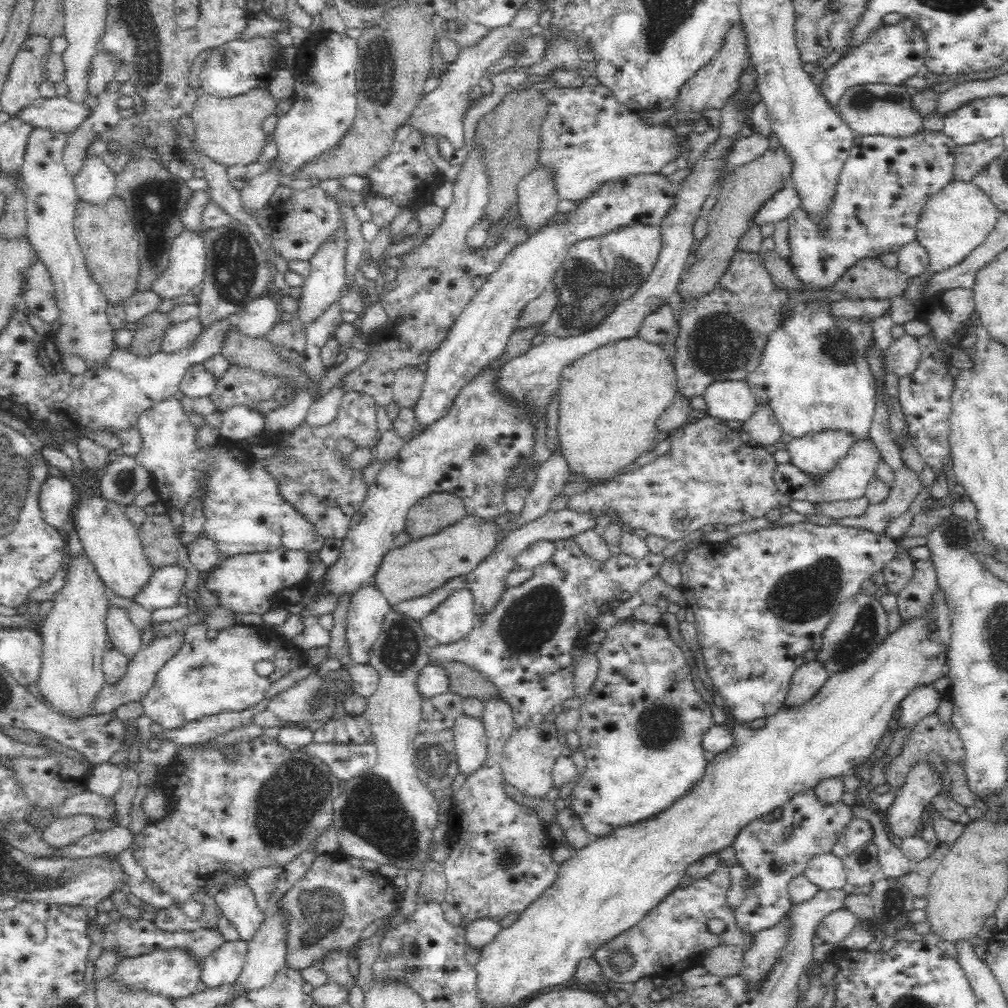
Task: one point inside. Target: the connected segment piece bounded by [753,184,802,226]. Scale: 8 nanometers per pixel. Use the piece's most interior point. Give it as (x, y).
(784, 202)

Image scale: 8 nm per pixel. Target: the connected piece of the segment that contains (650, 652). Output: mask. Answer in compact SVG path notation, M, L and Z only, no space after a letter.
M629 618L619 621L616 626L612 626L606 632L602 645L599 646L598 651L595 653L596 659L598 659L598 672L594 685L590 694L584 698L582 705L577 708L580 720L578 720L575 730L579 734L580 750L582 750L586 758L585 772L580 777L577 785L571 790L571 793L565 798L565 806L580 817L581 824L591 838L602 837L611 834L619 827L652 818L658 812L666 810L682 794L686 794L702 778L702 774L706 770L708 761L704 758L704 747L702 747L701 740L708 732L708 729L715 725L712 709L710 709L711 705L704 702L700 694L696 692L688 662L680 647L672 641L667 628L663 627L662 624L644 624L644 622L639 621L637 618Z

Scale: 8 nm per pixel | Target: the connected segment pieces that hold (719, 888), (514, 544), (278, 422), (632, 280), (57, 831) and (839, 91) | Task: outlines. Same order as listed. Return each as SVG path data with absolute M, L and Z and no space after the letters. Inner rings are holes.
M720 864L705 879L693 880L683 888L675 888L660 904L638 921L638 924L634 924L632 928L628 928L622 934L610 938L608 942L596 948L593 957L600 965L602 976L619 983L636 982L644 976L666 977L682 969L690 958L696 958L700 952L705 952L722 943L737 946L742 950L750 948L753 936L740 933L740 928L734 921L734 908L726 903L728 886L730 886L729 867ZM710 918L720 918L726 924L722 934L710 933L706 925ZM624 948L635 954L636 962L627 971L614 971L608 961L608 954Z
M566 507L558 511L548 511L544 516L526 523L524 526L518 527L512 533L508 533L498 544L497 548L482 562L476 570L470 572L463 578L467 582L467 588L473 595L473 614L476 623L484 622L494 608L498 606L502 600L502 594L507 590L506 578L515 564L515 559L532 544L538 543L539 540L557 541L574 537L588 529L593 529L596 526L597 518L593 512L583 512L583 510L572 510Z
M304 386L286 406L272 410L264 417L264 429L267 431L282 431L288 434L294 427L302 424L307 415L312 396Z
M634 223L618 227L600 237L600 255L605 262L605 270L598 270L586 260L567 256L552 276L550 285L556 293L556 308L539 331L546 335L572 336L592 330L610 310L614 310L623 300L646 282L661 249L659 225Z
M80 813L69 817L54 818L48 826L41 830L40 836L49 847L56 849L72 844L92 832L95 832L95 817Z
M903 17L894 25L882 24L864 44L854 47L845 57L826 70L820 92L835 108L849 87L869 83L903 85L907 79L924 71L926 55L927 42L923 30L914 18Z

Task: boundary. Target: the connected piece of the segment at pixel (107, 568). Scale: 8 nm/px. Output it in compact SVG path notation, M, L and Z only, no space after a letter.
M90 495L77 502L72 515L82 542L82 549L94 563L104 585L113 595L132 602L138 600L138 594L142 594L155 569L143 552L137 526L126 518L122 507L119 503L109 501L101 495Z

